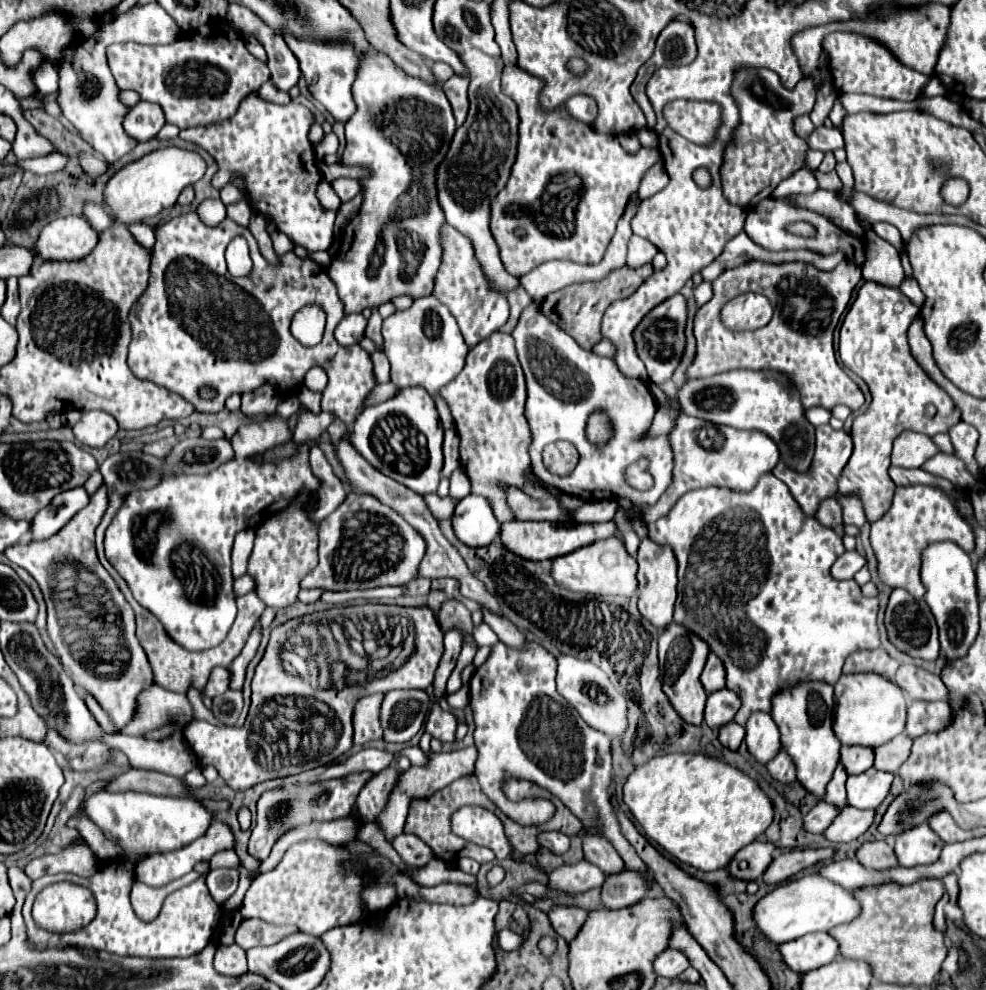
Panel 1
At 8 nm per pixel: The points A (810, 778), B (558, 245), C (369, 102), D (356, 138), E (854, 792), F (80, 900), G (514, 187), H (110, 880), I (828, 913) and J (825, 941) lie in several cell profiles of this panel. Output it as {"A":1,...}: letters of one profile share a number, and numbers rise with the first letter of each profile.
{"A":1,"B":2,"C":3,"D":3,"E":4,"F":5,"G":2,"H":6,"I":7,"J":8}

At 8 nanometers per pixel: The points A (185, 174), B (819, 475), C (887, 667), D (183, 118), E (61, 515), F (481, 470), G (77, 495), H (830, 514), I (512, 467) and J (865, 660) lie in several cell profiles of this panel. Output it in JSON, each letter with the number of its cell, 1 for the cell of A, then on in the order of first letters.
{"A":1,"B":2,"C":3,"D":4,"E":5,"F":6,"G":5,"H":7,"I":6,"J":3}

